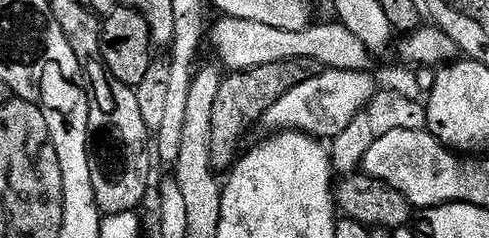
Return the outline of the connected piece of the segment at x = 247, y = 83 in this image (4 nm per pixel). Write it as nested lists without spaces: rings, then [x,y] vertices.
[[[284,61],[274,65],[264,65],[258,69],[249,69],[245,73],[229,73],[215,95],[215,108],[211,115],[211,163],[214,170],[229,171],[236,166],[242,152],[241,140],[249,133],[253,124],[260,122],[272,105],[279,103],[287,91],[305,80],[307,70],[304,64]]]

